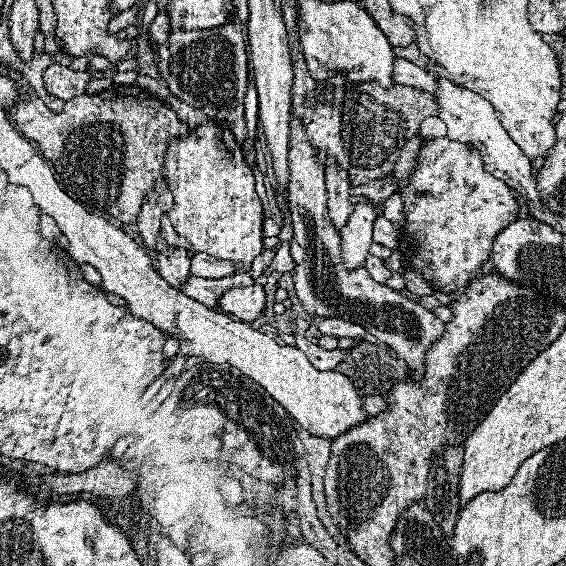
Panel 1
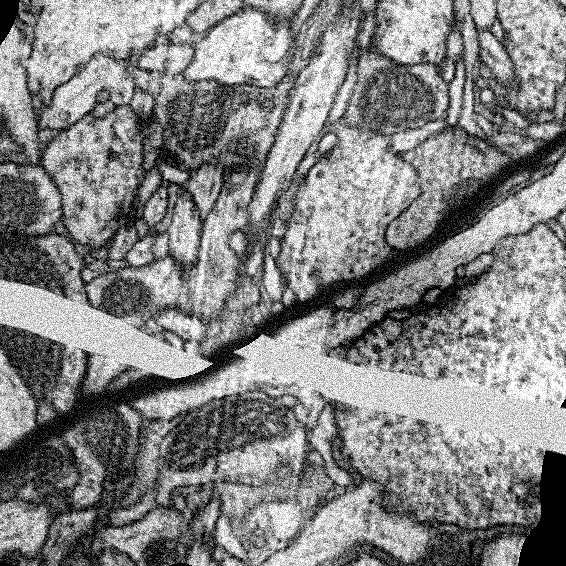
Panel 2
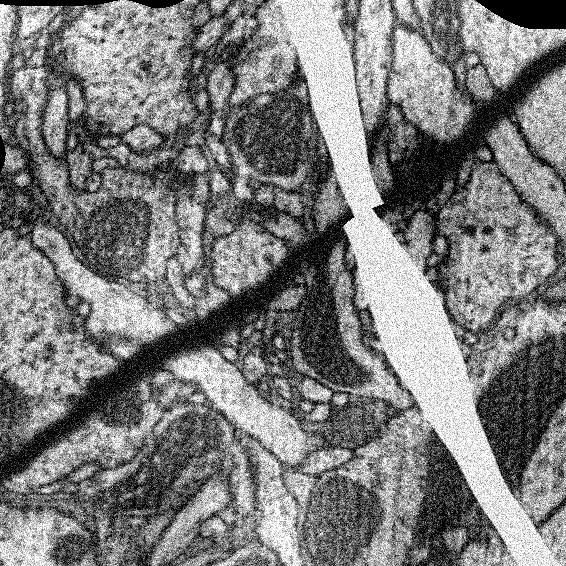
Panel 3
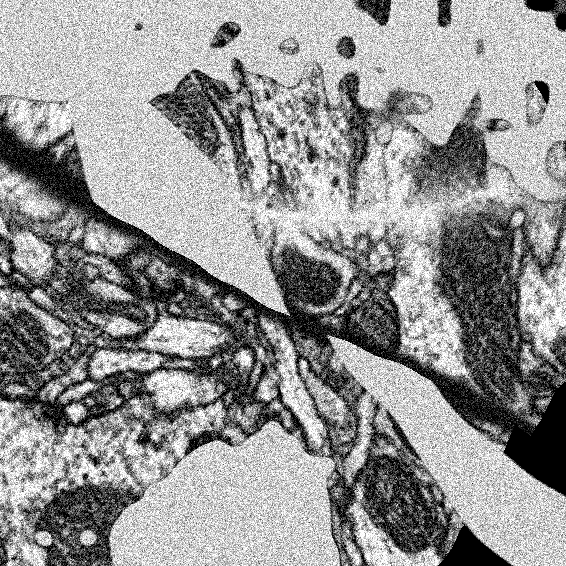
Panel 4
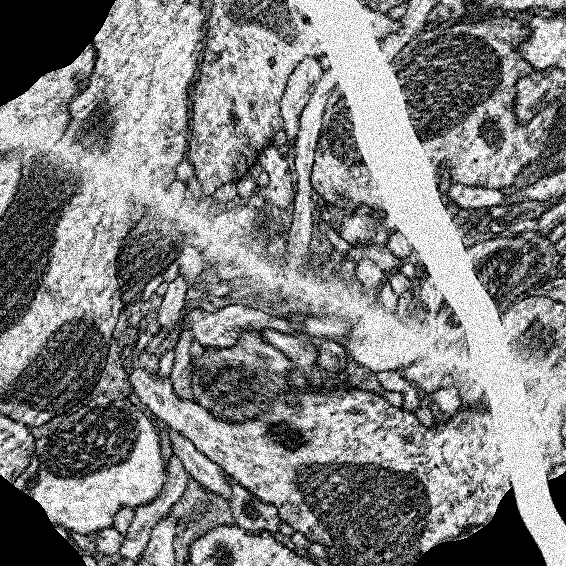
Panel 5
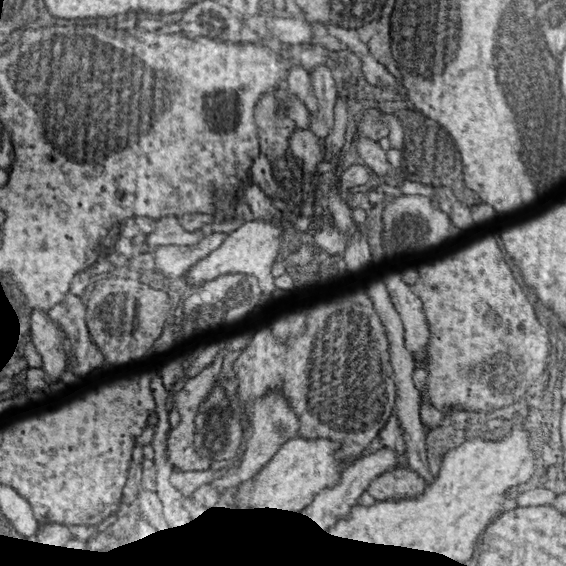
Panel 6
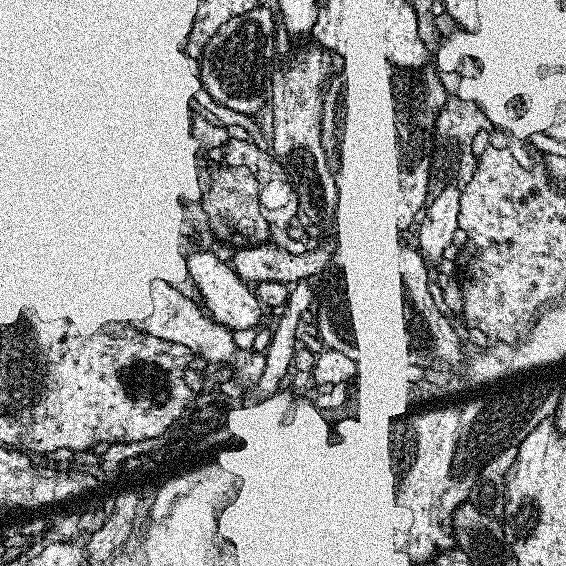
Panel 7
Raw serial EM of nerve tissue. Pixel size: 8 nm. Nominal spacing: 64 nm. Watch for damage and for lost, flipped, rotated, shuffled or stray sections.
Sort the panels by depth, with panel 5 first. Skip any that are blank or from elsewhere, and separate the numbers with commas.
5, 6, 4, 7, 3, 1, 2

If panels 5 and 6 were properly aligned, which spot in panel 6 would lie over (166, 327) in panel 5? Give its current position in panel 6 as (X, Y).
(348, 120)

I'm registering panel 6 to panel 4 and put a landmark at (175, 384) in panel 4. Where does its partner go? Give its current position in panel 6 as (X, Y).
(228, 204)

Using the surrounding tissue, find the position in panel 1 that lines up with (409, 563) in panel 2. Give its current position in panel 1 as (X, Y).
(39, 501)

